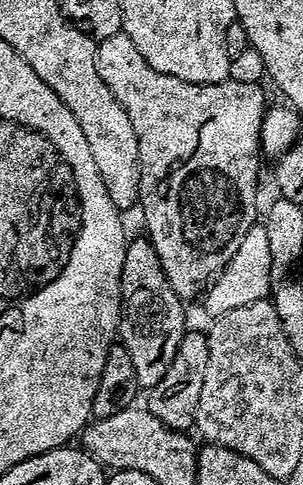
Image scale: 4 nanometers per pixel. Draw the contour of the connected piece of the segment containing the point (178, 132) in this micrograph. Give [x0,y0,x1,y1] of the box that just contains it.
[96,31,266,302]

